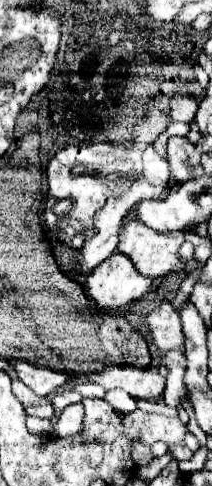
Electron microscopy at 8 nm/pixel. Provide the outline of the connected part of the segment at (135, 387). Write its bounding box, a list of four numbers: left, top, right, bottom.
[82,365,165,400]

